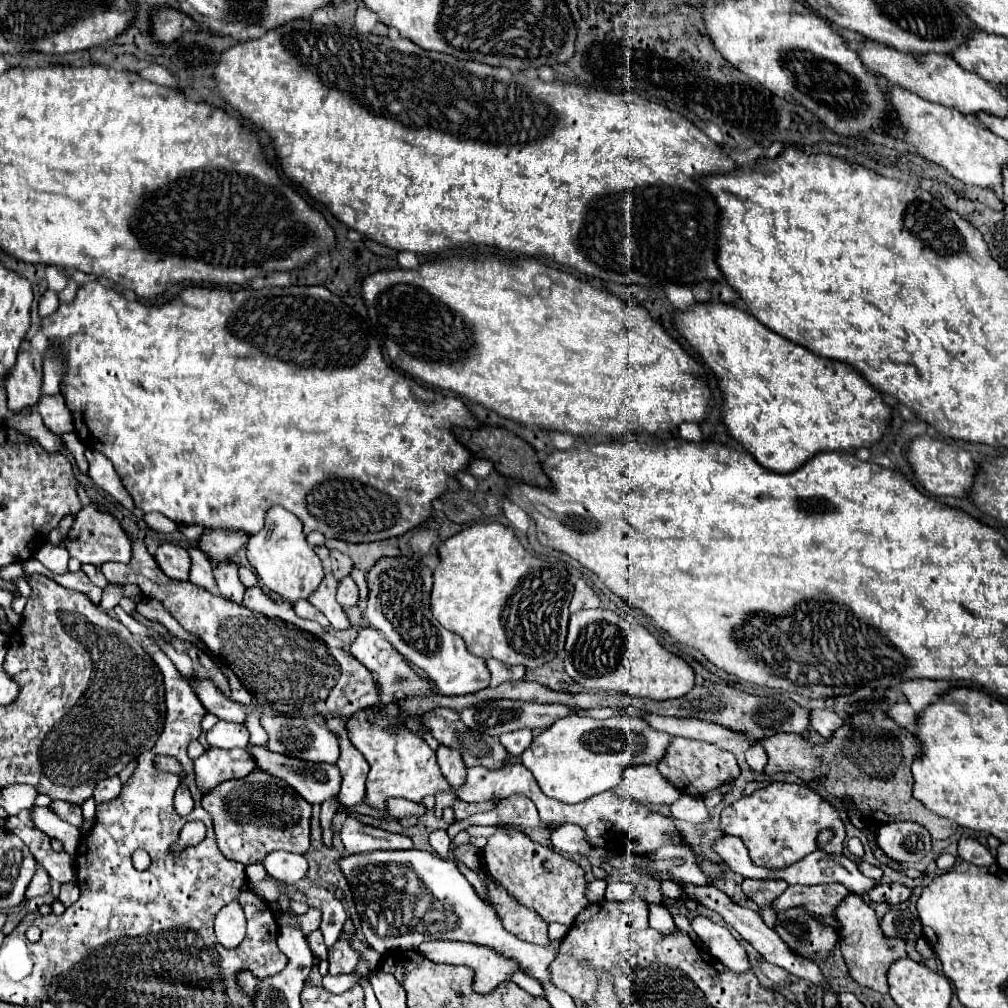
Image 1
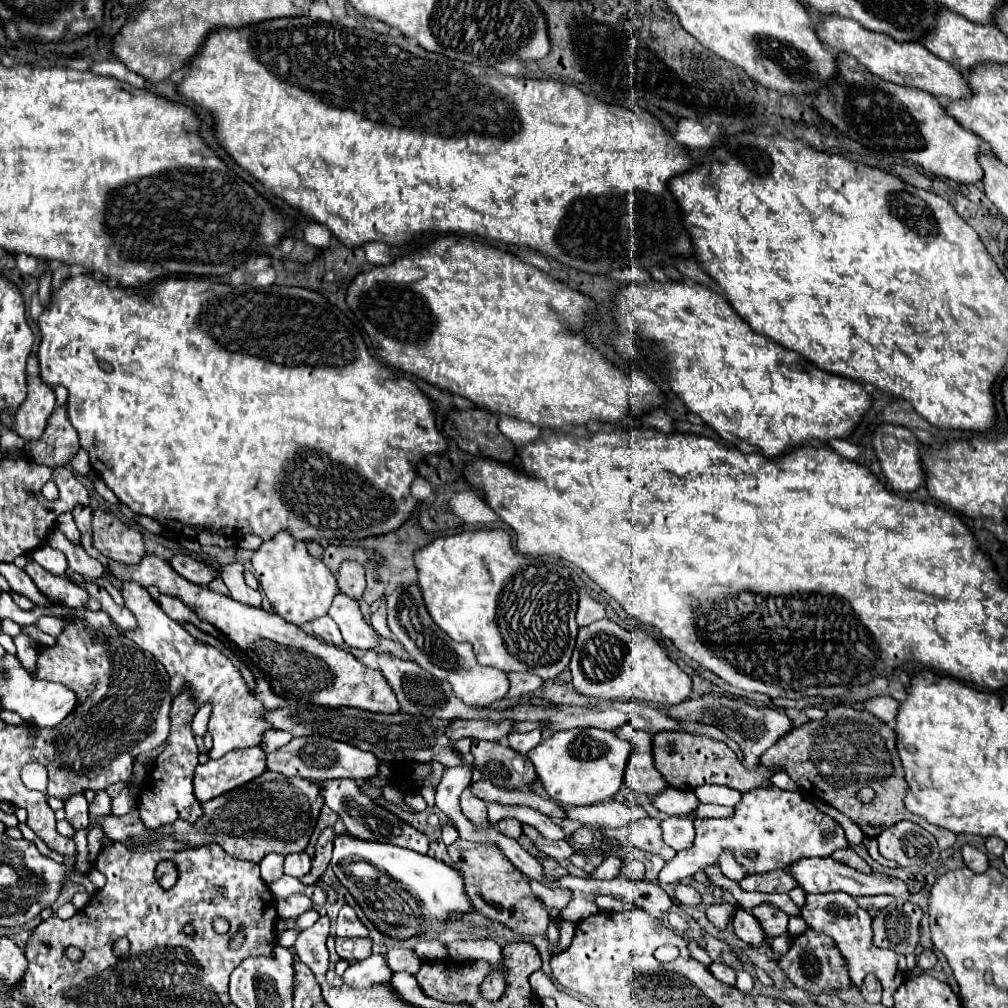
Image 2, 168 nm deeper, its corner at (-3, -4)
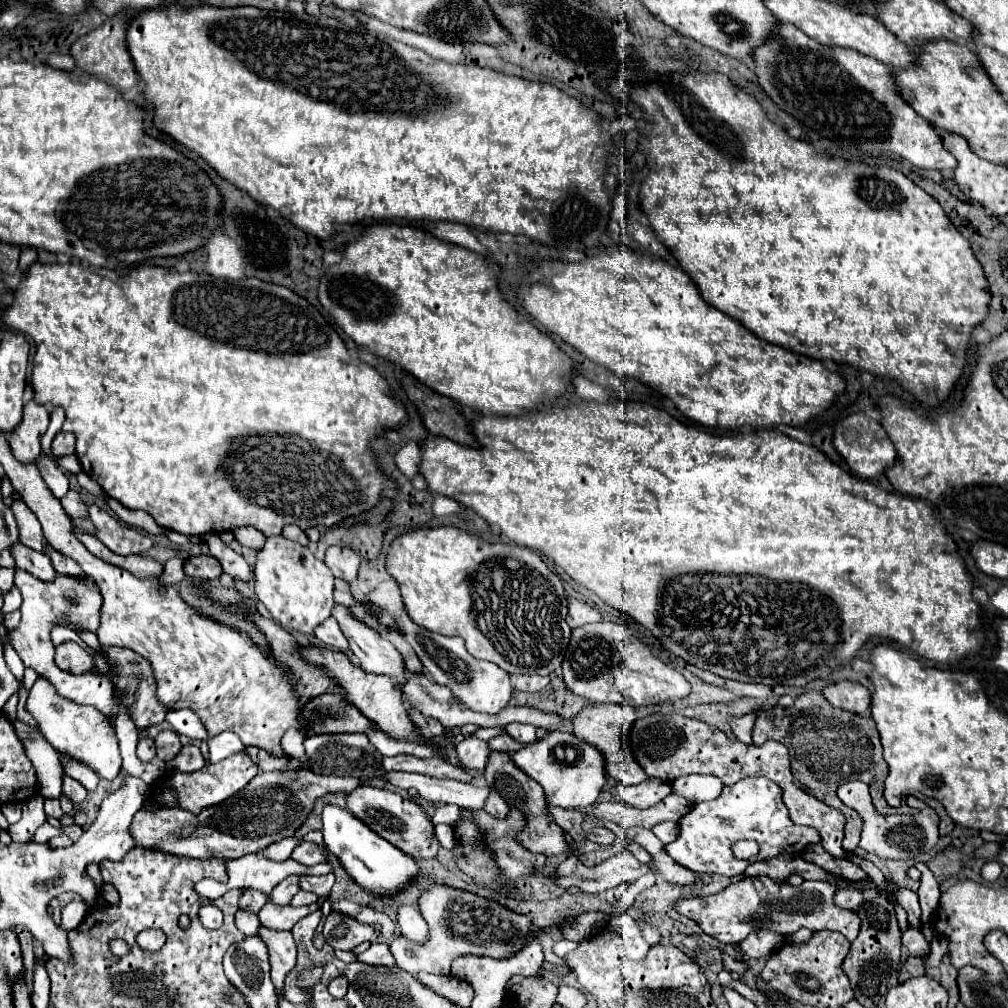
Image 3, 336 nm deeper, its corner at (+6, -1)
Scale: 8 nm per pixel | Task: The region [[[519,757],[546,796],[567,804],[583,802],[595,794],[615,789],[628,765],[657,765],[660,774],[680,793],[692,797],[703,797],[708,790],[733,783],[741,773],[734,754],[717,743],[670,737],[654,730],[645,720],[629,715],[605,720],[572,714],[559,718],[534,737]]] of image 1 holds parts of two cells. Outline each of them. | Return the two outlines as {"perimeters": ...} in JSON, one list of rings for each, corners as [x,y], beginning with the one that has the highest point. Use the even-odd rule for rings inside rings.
{"perimeters":[[[[575,715],[559,718],[550,728],[533,738],[520,761],[536,778],[546,796],[576,804],[615,789],[628,765],[658,765],[670,744],[670,735],[654,730],[648,722],[627,715],[595,719]]],[[[676,736],[670,737],[670,744],[664,752],[664,757],[658,762],[657,770],[668,782],[680,790],[680,793],[690,794],[692,797],[703,797],[708,790],[733,783],[741,773],[734,754],[722,749],[717,743]]]]}

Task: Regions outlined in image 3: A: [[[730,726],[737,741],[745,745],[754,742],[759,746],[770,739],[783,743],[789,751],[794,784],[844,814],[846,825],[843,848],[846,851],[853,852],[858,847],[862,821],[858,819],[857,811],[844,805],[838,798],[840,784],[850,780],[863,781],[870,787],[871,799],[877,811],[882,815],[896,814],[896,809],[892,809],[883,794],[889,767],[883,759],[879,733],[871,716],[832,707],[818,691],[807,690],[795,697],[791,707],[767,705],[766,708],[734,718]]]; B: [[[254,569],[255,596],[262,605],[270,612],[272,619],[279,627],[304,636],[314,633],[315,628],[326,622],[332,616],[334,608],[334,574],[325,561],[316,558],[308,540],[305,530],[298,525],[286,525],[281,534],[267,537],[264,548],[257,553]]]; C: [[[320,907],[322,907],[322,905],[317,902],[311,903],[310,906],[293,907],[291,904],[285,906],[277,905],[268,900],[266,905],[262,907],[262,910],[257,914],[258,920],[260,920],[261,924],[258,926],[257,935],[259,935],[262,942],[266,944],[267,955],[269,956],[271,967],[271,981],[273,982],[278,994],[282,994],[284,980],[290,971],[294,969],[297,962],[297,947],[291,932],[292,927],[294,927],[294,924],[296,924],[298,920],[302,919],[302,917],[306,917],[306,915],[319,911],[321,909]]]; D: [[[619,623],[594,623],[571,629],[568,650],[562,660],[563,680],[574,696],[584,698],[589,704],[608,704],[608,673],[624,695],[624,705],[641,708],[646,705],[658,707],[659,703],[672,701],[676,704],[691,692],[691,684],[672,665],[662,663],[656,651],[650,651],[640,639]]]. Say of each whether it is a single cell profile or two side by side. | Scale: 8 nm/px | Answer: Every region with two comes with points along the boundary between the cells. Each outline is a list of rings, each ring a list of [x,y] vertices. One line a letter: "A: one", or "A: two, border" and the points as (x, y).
A: two, border (755, 712), (753, 728), (751, 730), (753, 741)
B: two, border (280, 534), (295, 540), (309, 546)
C: two, border (261, 925), (276, 929), (290, 930)
D: one

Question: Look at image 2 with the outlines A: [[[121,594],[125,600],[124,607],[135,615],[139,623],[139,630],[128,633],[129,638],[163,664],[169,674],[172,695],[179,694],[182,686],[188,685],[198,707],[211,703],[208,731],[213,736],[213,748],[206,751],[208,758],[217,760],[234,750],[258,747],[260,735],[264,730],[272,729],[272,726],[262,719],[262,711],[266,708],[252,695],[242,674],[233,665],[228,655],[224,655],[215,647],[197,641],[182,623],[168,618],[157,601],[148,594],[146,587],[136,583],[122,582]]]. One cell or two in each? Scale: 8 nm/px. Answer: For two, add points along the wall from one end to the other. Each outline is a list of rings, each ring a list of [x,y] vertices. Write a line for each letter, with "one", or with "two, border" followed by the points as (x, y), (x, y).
A: one

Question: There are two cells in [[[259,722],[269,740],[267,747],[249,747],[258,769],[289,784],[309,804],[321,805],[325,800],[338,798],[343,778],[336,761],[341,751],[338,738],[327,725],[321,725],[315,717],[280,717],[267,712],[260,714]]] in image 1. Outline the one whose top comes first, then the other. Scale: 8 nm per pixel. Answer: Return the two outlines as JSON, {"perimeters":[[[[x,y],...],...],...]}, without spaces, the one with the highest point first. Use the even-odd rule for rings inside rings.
{"perimeters":[[[[262,712],[259,719],[260,724],[268,733],[267,749],[276,754],[297,758],[305,762],[324,764],[336,764],[340,757],[339,740],[327,729],[327,725],[321,725],[315,717],[303,718],[297,716],[280,717]]],[[[251,746],[249,751],[256,760],[258,769],[289,784],[309,804],[322,804],[328,799],[337,799],[343,778],[336,764],[305,762],[270,752],[267,747]]]]}

